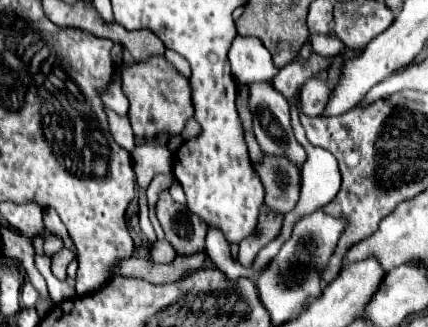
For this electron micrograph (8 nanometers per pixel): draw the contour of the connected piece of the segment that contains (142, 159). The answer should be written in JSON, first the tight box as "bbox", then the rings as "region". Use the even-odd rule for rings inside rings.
{"bbox":[131,143,173,189],"region":[[[143,143],[131,151],[131,157],[139,189],[147,189],[157,173],[173,175],[173,153],[167,149],[167,145]]]}

